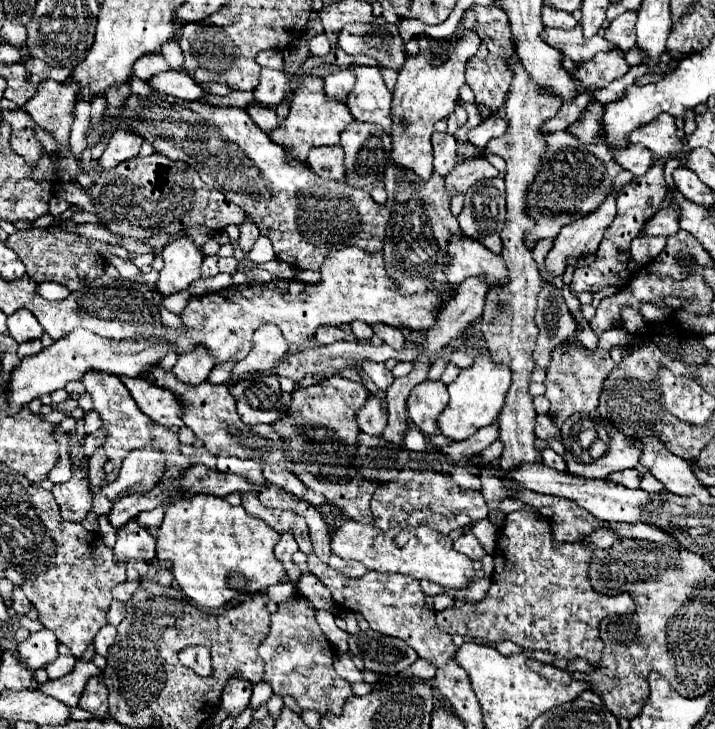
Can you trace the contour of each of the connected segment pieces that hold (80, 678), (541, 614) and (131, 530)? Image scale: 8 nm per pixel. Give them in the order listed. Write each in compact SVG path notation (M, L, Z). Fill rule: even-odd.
M78 660L76 668L66 678L48 680L44 686L36 686L36 690L44 692L46 696L52 696L52 698L60 700L62 704L78 706L78 700L80 700L80 694L82 694L84 686L86 686L86 680L94 674L100 674L100 670L92 662Z
M512 512L506 516L504 528L498 532L498 542L494 550L494 576L492 586L484 600L474 604L462 604L460 600L454 602L452 608L446 608L442 612L436 612L436 624L442 632L448 634L460 634L466 638L472 638L476 642L484 644L498 644L502 640L510 640L518 644L520 648L528 650L546 650L554 654L556 658L574 660L582 658L592 668L600 666L602 656L602 640L598 636L598 626L602 618L608 614L632 614L634 612L634 600L622 592L616 596L604 596L590 588L588 578L588 560L592 550L608 550L616 540L620 540L612 530L596 530L592 536L584 538L576 544L562 544L560 548L552 548L552 522L548 518L542 518L534 512Z
M136 518L116 530L114 558L118 562L128 562L130 558L152 562L156 558L154 538L152 538L152 534L146 528L142 528L136 522Z

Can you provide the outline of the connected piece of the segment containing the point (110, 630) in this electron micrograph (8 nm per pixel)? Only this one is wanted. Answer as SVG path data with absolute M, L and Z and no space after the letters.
M104 626L98 634L96 634L96 638L94 638L94 648L96 648L96 654L100 654L100 656L104 656L106 652L108 652L108 648L112 646L112 642L114 642L114 638L116 638L116 628L114 626Z

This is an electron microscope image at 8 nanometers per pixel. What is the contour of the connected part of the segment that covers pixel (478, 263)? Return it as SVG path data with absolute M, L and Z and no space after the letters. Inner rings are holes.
M464 234L452 236L448 246L448 264L444 272L448 282L456 286L470 276L484 278L488 288L494 288L496 284L504 284L504 280L508 280L502 256L496 256L478 240L470 240Z

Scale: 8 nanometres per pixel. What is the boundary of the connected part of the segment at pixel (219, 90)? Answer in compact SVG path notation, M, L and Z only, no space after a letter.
M215 82L199 83L199 85L208 93L214 96L226 96L232 92L230 88L224 86L223 84L218 84Z

